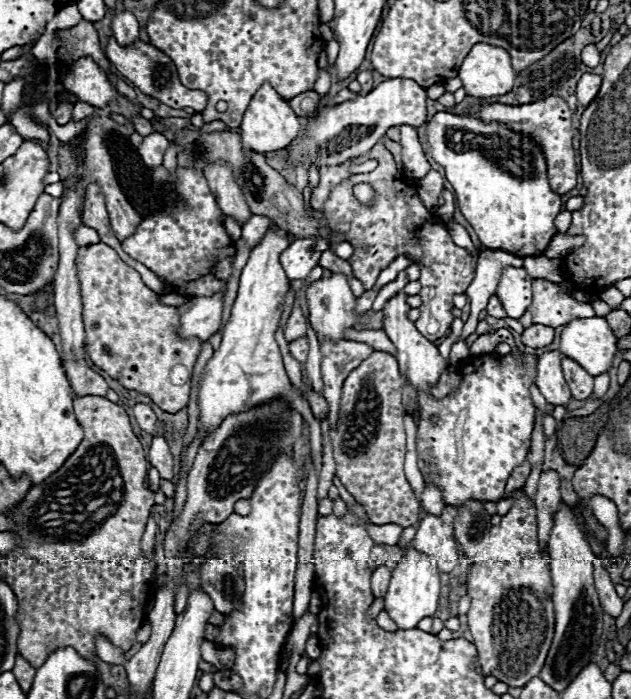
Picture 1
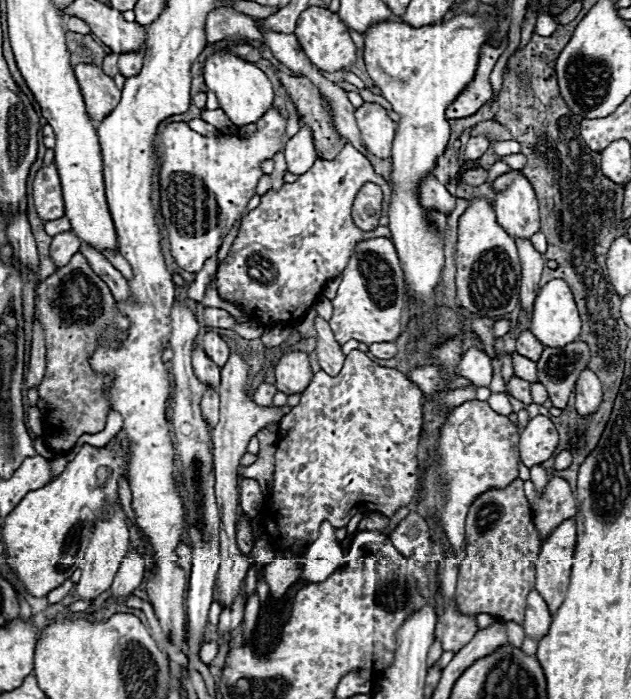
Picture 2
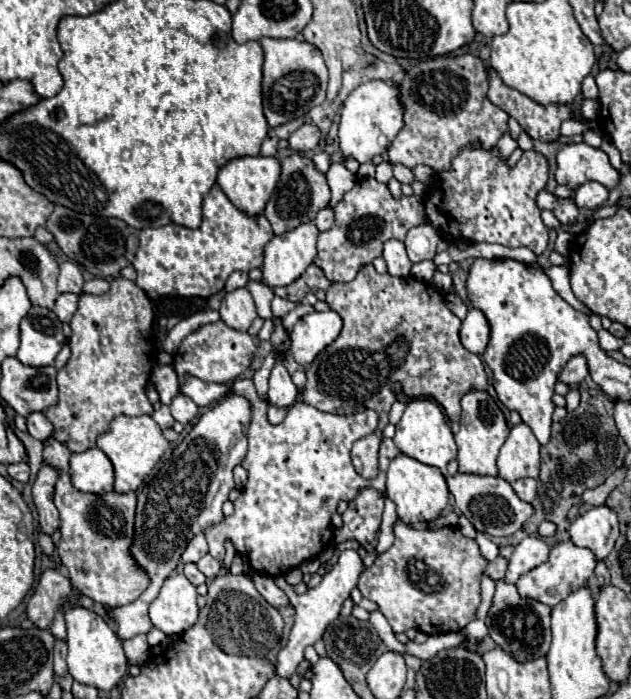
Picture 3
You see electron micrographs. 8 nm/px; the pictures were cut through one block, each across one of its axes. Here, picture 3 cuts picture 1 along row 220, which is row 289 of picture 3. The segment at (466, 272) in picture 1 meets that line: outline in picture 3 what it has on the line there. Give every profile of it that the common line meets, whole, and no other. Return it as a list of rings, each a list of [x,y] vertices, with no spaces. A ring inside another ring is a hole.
[[[366,264],[352,282],[336,282],[326,290],[328,306],[340,314],[344,328],[340,336],[318,354],[318,358],[306,370],[306,388],[304,402],[322,410],[322,412],[360,412],[374,408],[380,416],[380,426],[370,436],[360,438],[351,450],[351,459],[356,472],[364,478],[374,478],[378,474],[378,446],[382,442],[382,430],[388,424],[390,406],[396,400],[396,390],[392,386],[400,384],[402,394],[410,398],[428,396],[434,398],[448,414],[452,422],[460,420],[460,398],[472,390],[486,390],[488,376],[484,372],[480,356],[468,352],[460,342],[460,318],[452,314],[446,306],[444,296],[428,282],[420,282],[412,276],[394,278],[390,274],[378,274],[372,264]]]

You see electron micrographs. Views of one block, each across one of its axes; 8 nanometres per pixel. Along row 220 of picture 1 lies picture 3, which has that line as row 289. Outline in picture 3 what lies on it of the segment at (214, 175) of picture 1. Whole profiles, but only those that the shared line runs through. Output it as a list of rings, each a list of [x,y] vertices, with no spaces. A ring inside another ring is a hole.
[[[238,288],[234,292],[228,292],[222,300],[220,306],[220,318],[234,330],[240,332],[248,332],[250,324],[254,322],[256,308],[254,308],[254,300],[250,296],[250,292],[246,292],[246,288]]]

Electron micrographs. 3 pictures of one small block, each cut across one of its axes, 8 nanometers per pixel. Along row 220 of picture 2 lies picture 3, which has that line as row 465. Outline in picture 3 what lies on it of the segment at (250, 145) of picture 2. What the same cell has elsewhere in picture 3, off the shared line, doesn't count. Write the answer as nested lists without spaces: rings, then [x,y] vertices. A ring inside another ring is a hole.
[[[228,396],[214,402],[174,448],[172,456],[164,462],[158,474],[136,492],[138,506],[130,554],[134,562],[148,574],[150,584],[132,604],[106,610],[116,624],[116,634],[120,640],[150,632],[152,622],[148,618],[148,604],[158,596],[164,578],[176,570],[186,544],[194,534],[204,532],[206,526],[218,524],[218,520],[224,518],[222,504],[228,498],[228,492],[234,488],[232,470],[246,456],[248,426],[250,402],[246,398]]]

